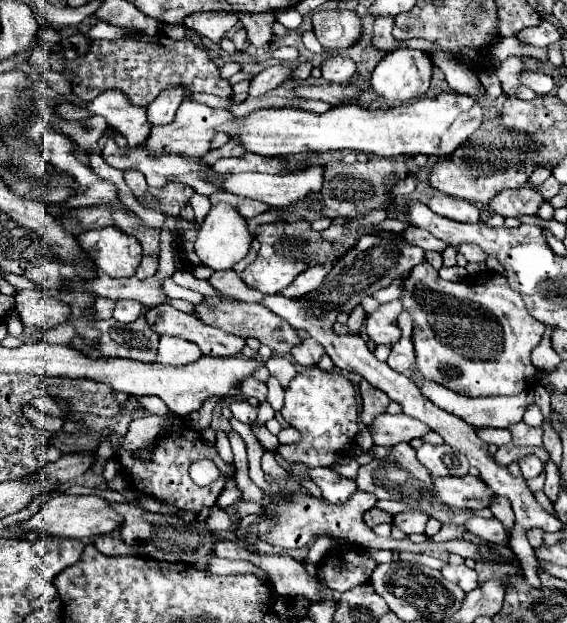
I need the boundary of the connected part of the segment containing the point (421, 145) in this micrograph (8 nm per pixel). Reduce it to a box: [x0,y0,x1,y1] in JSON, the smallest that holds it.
[218,93,480,157]

